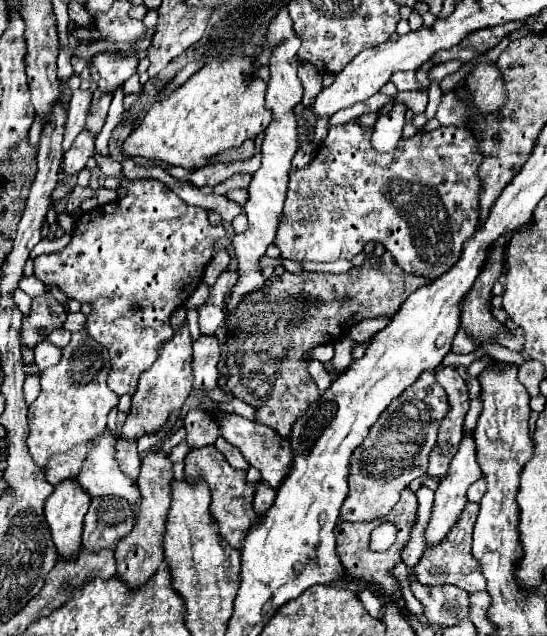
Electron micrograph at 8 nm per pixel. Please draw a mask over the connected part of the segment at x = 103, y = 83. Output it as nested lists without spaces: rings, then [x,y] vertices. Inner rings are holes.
[[[97,53],[93,57],[93,65],[99,71],[99,91],[103,93],[115,93],[117,87],[121,87],[137,69],[139,59],[137,57],[123,57],[123,59],[115,59],[115,55],[107,55],[107,53]]]

